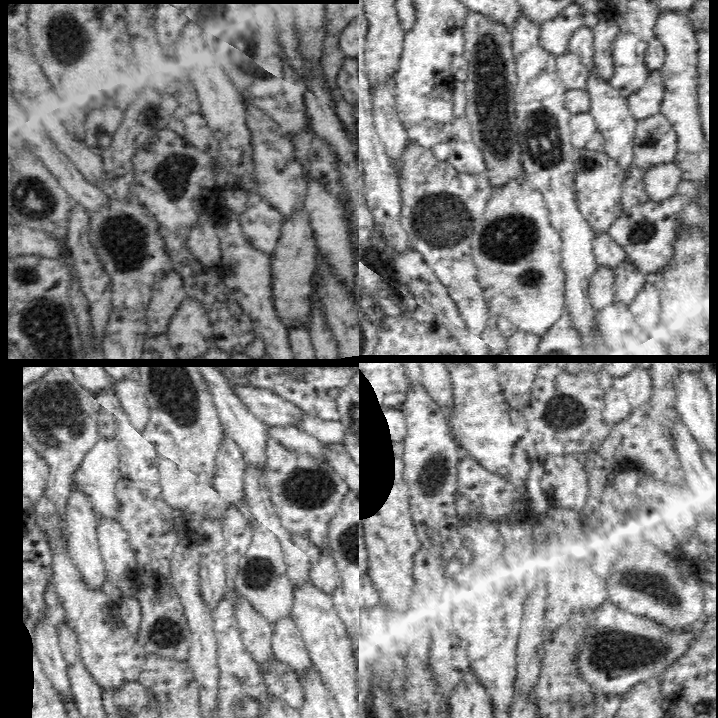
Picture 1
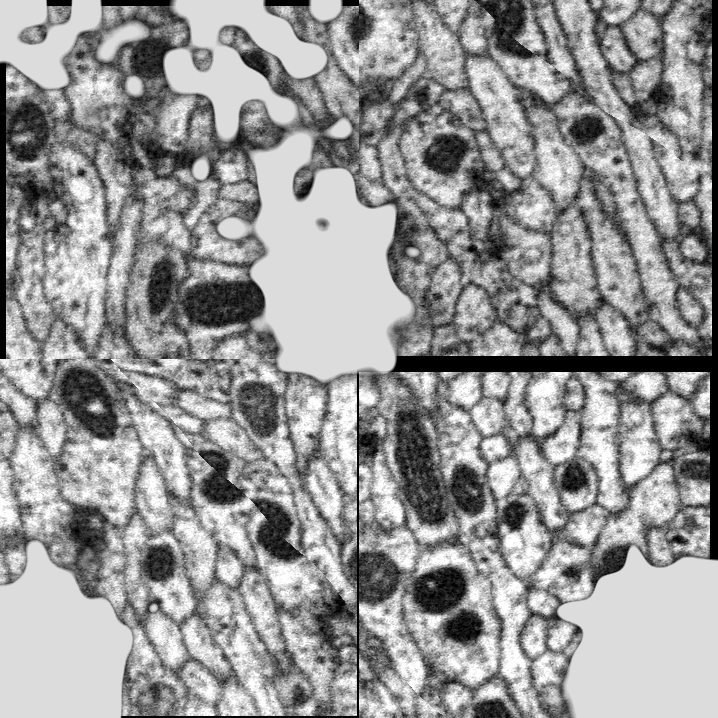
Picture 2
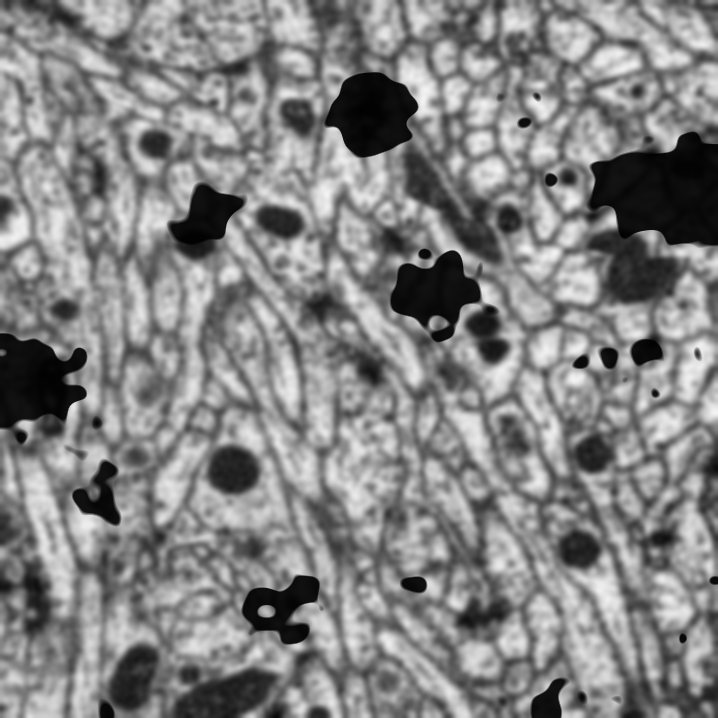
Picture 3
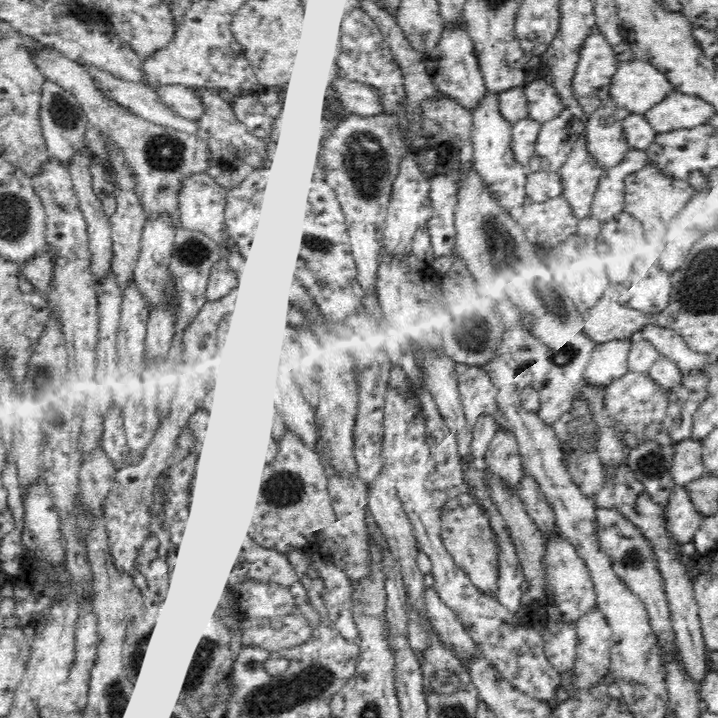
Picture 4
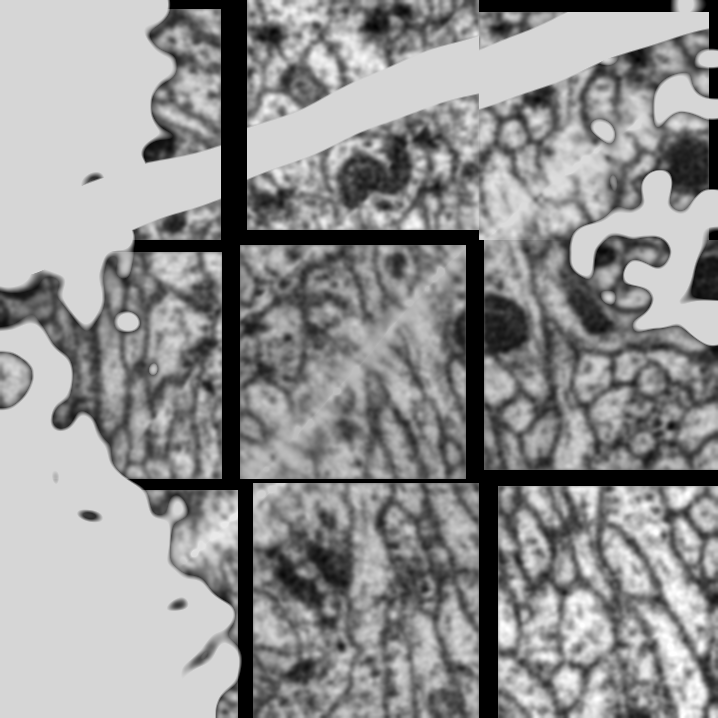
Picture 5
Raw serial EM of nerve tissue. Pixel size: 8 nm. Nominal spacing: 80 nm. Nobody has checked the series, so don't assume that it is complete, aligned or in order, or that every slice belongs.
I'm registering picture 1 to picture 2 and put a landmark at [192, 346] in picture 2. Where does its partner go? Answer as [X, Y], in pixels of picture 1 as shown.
[603, 694]

